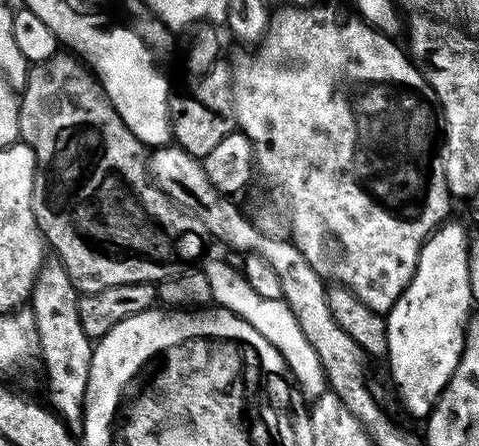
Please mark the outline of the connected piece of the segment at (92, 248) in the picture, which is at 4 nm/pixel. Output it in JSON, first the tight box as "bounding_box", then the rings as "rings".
{"bounding_box":[19,51,207,293],"rings":[[[58,51],[53,56],[43,59],[42,62],[34,64],[29,70],[25,89],[20,90],[19,100],[21,102],[19,107],[20,140],[32,147],[37,160],[37,167],[33,171],[33,210],[37,226],[41,228],[41,236],[45,238],[48,248],[66,269],[71,283],[78,291],[94,293],[103,291],[107,287],[119,287],[123,283],[143,283],[144,281],[160,283],[169,277],[178,277],[181,273],[188,273],[191,267],[196,266],[202,260],[201,252],[205,249],[207,234],[201,218],[184,209],[183,206],[177,205],[155,184],[149,173],[146,146],[127,129],[127,125],[119,117],[104,87],[95,76],[94,70],[80,56],[69,51]]]}

